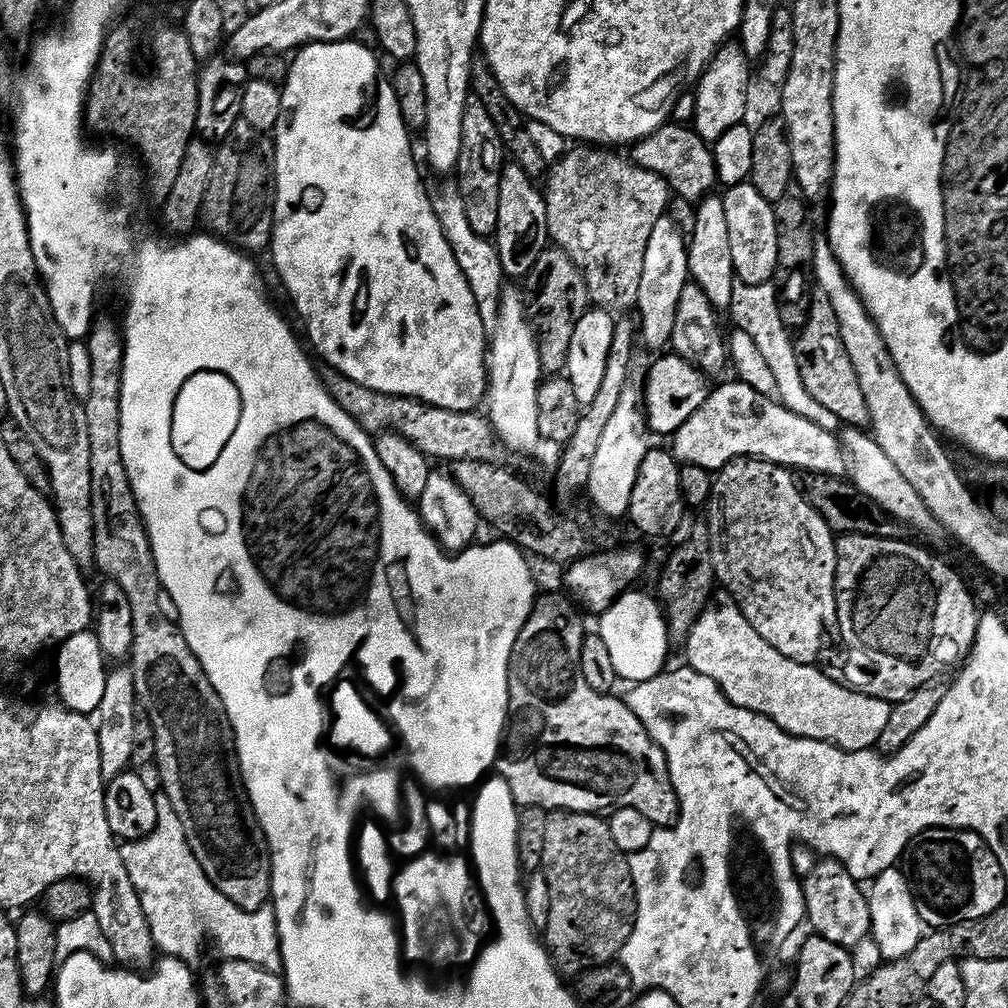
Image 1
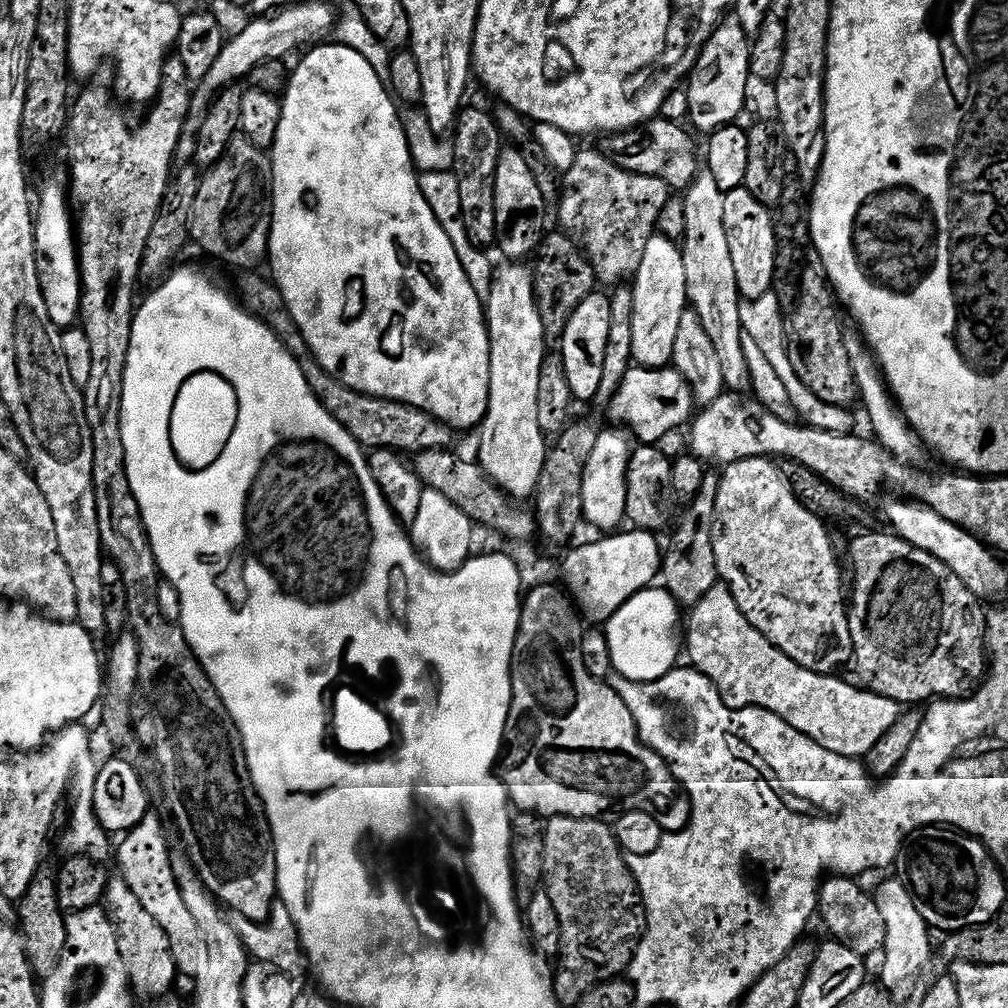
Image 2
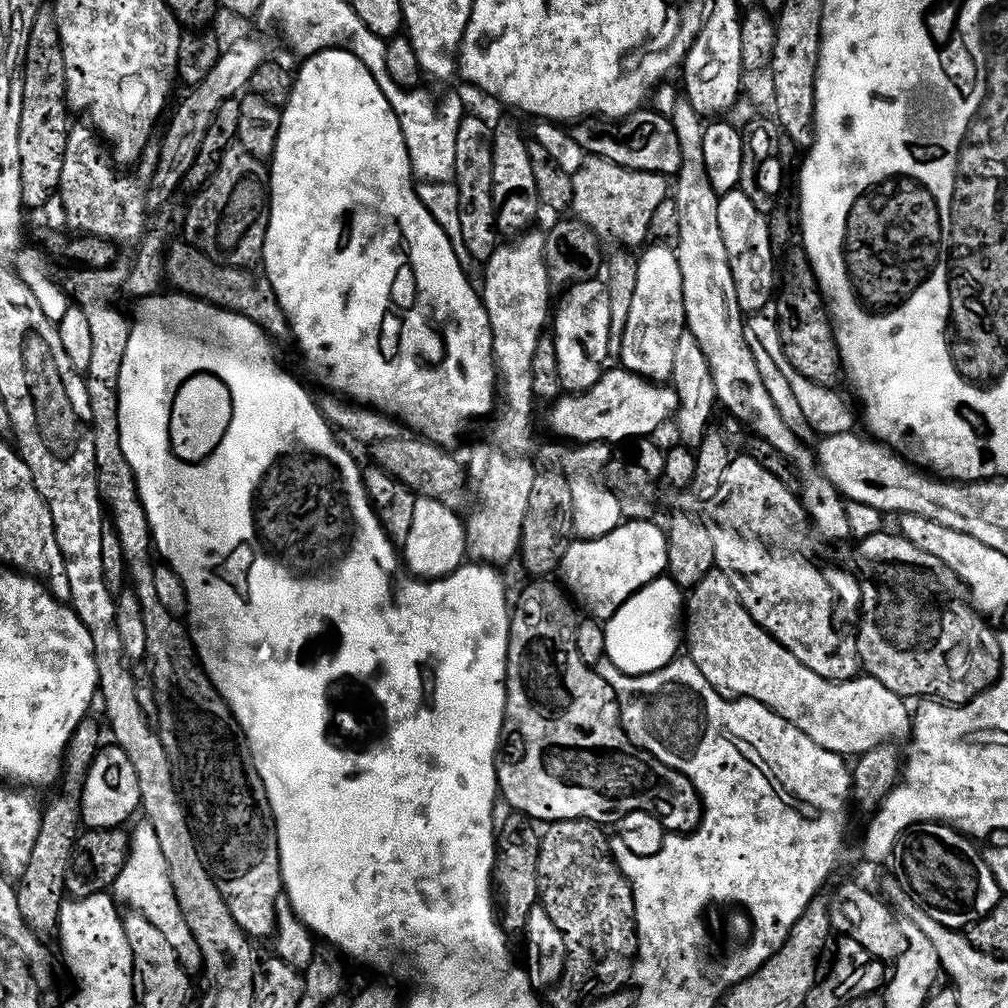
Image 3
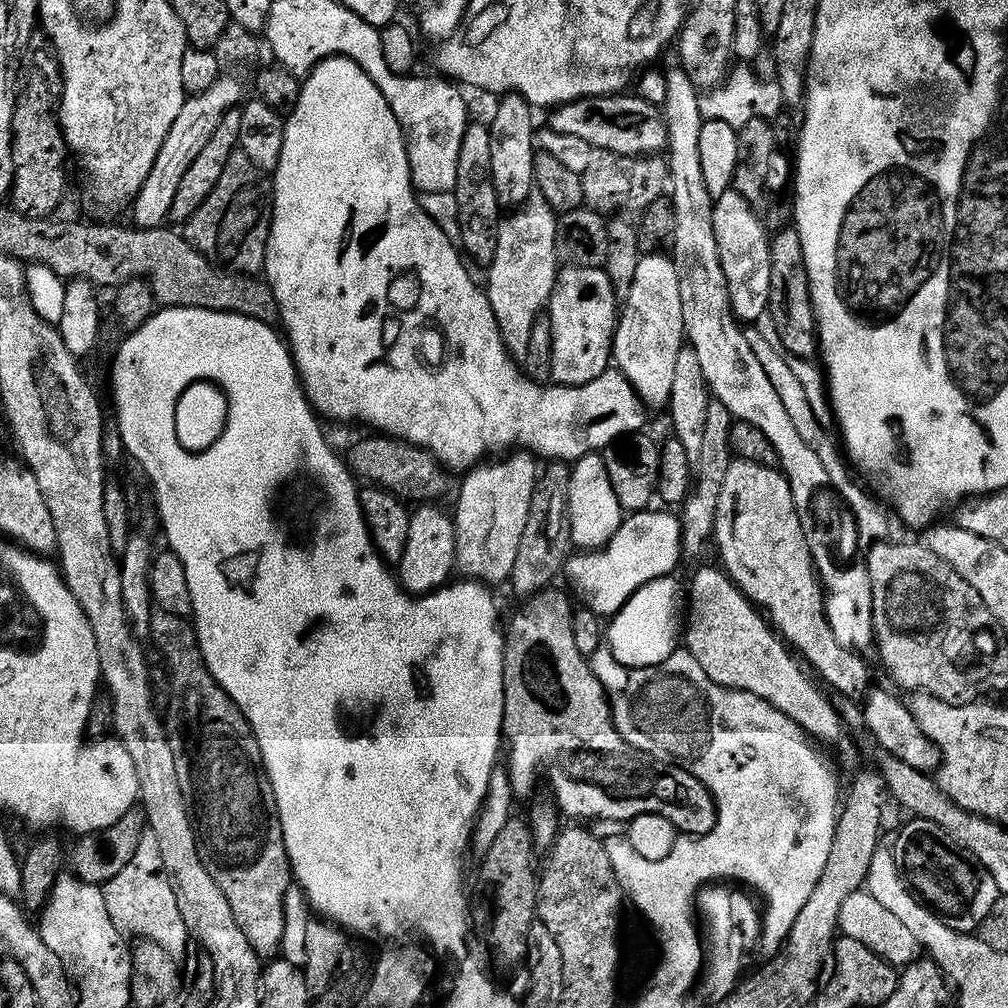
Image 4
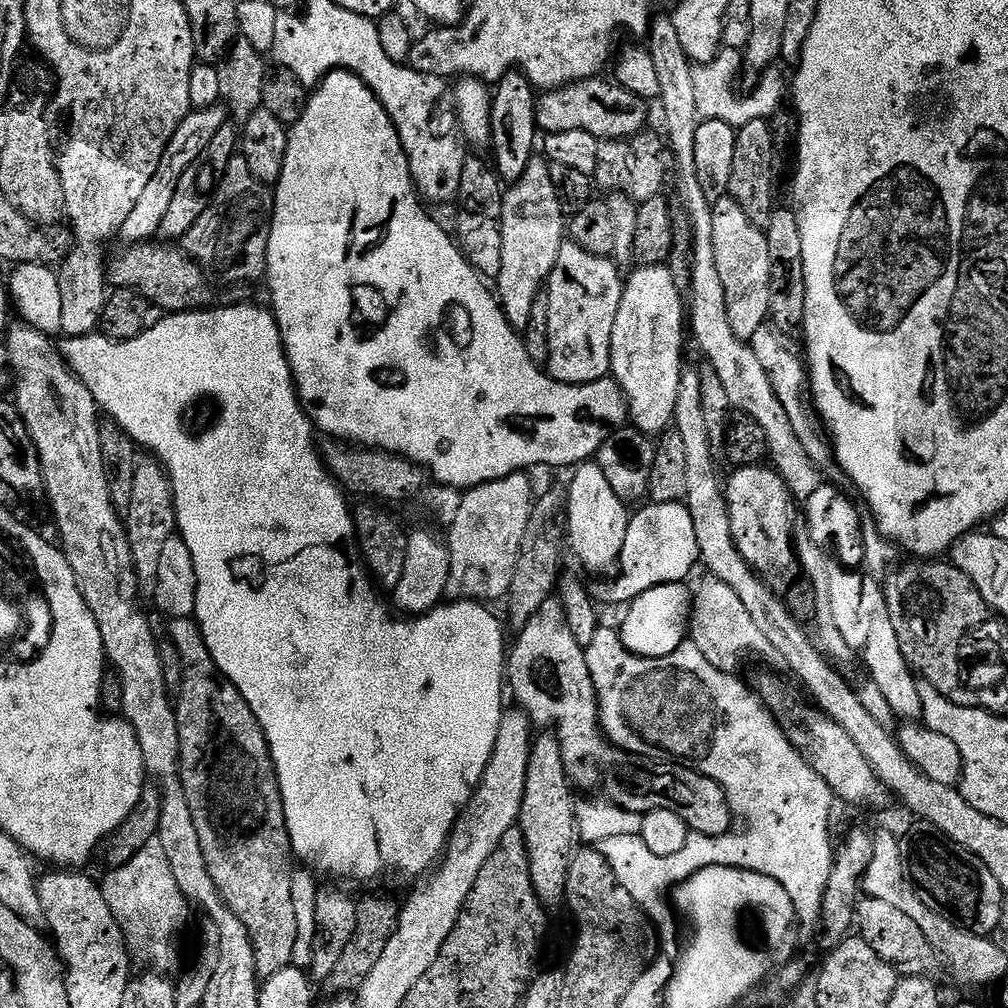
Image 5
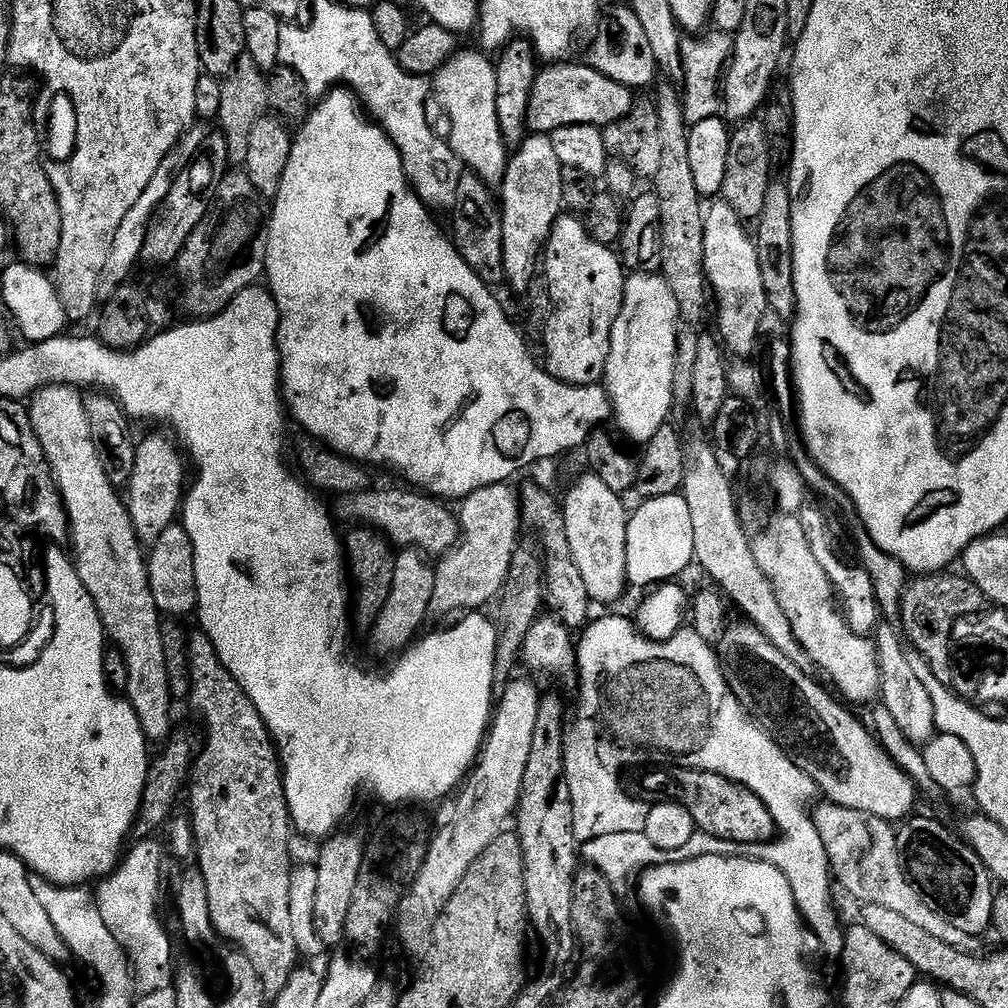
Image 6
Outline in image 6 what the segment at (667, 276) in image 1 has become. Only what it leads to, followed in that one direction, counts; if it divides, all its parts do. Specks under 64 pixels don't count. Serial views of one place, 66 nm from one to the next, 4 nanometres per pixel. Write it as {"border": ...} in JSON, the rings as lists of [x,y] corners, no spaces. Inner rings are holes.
{"border":[[[633,272],[624,281],[624,301],[622,302],[622,310],[618,314],[618,318],[614,322],[614,330],[610,334],[610,354],[606,362],[606,370],[604,371],[603,387],[607,388],[608,396],[612,400],[611,415],[614,417],[615,427],[623,432],[625,437],[633,445],[643,446],[650,442],[650,438],[654,438],[654,434],[658,434],[658,430],[662,430],[664,424],[669,423],[668,416],[674,409],[674,401],[672,399],[672,386],[674,380],[674,362],[676,361],[676,324],[678,318],[678,302],[674,298],[674,294],[670,290],[670,286],[664,280],[663,275],[654,272]]]}

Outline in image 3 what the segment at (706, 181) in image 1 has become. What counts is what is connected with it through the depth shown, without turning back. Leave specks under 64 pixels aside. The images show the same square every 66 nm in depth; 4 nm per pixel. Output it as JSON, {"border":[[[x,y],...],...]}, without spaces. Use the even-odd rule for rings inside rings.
{"border":[[[641,110],[619,122],[607,118],[585,118],[571,129],[574,142],[584,148],[588,156],[597,156],[628,168],[631,172],[657,172],[675,178],[682,166],[682,146],[671,119],[655,110]]]}

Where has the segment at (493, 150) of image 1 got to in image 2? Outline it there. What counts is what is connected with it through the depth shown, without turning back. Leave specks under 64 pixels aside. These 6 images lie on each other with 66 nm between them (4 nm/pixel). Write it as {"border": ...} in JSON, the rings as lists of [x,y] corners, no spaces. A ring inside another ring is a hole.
{"border":[[[465,107],[456,117],[454,125],[454,173],[461,186],[461,218],[466,234],[476,246],[495,245],[496,207],[494,206],[494,178],[498,170],[498,158],[502,147],[500,127],[491,111]]]}

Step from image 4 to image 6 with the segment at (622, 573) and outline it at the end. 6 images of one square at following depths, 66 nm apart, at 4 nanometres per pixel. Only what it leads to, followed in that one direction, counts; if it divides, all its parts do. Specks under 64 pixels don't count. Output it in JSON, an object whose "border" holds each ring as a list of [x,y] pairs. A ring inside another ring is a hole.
{"border":[[[683,495],[667,496],[661,500],[646,500],[639,505],[637,512],[631,513],[626,534],[626,570],[628,583],[634,589],[659,586],[677,579],[679,572],[684,572],[694,560],[694,525],[690,519],[690,506],[686,506]]]}

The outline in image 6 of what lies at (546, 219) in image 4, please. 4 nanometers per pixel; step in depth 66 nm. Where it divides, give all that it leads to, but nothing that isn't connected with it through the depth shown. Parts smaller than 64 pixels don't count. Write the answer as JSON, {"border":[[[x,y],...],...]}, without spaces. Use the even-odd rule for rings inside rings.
{"border":[[[532,134],[511,153],[504,181],[498,185],[504,274],[507,283],[520,290],[527,289],[552,234],[554,222],[565,211],[562,198],[564,170],[564,165],[558,162],[558,154],[554,154],[551,135]]]}

